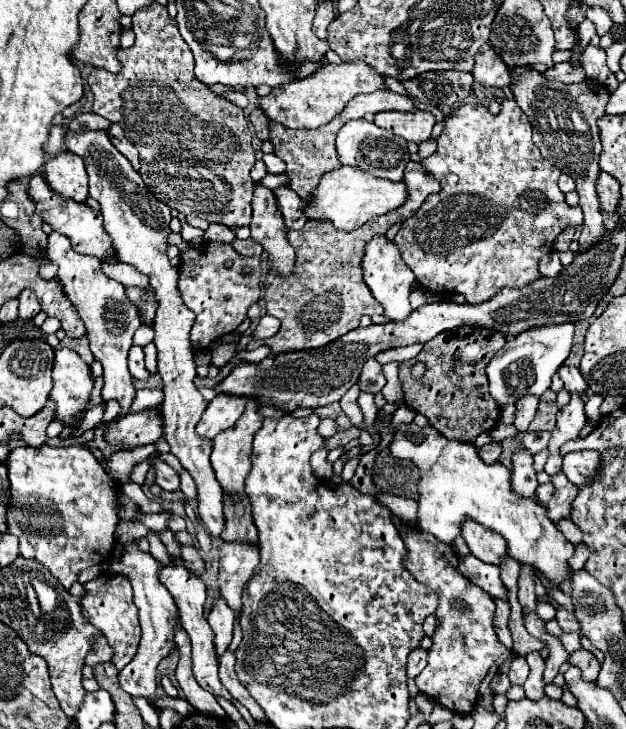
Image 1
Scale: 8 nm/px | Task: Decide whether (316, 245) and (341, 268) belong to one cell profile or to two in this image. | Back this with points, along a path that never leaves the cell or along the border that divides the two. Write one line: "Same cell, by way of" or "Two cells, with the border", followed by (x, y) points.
Same cell, by way of (329, 247)

